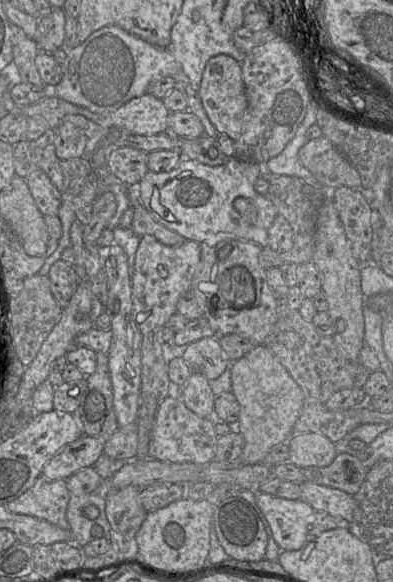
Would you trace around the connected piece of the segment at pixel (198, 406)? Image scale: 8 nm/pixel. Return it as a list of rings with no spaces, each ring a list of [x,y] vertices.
[[[193,371],[182,387],[182,401],[198,416],[209,417],[214,411],[215,403],[210,381],[200,372]]]

